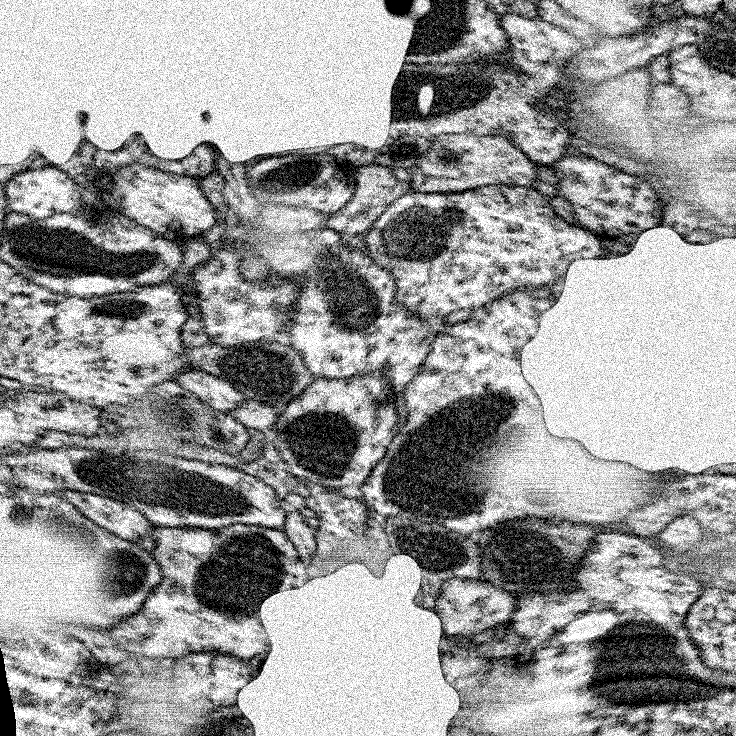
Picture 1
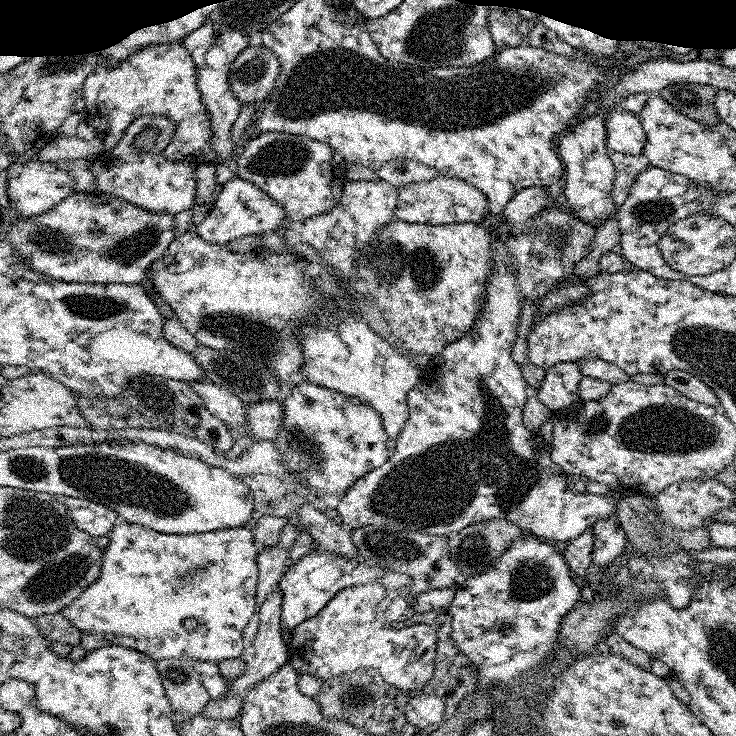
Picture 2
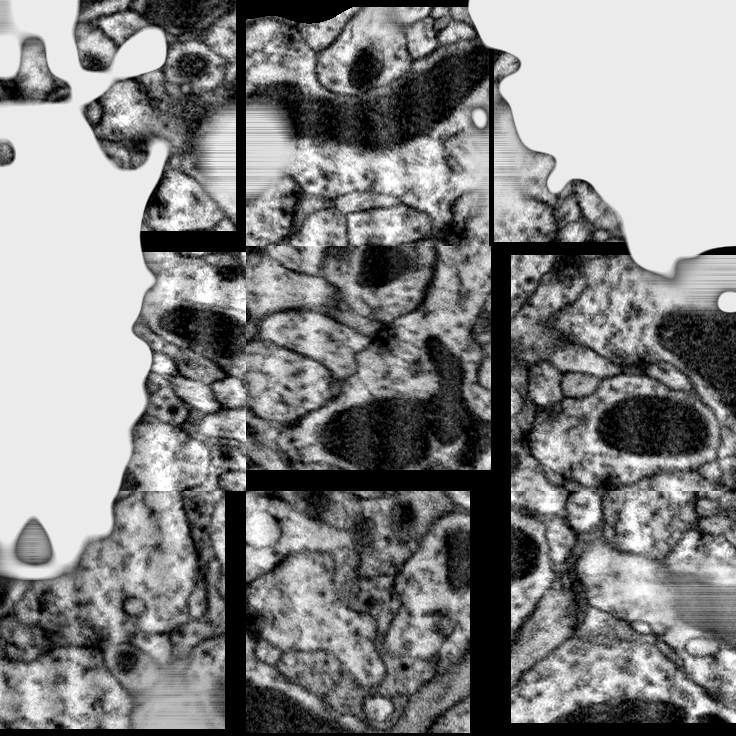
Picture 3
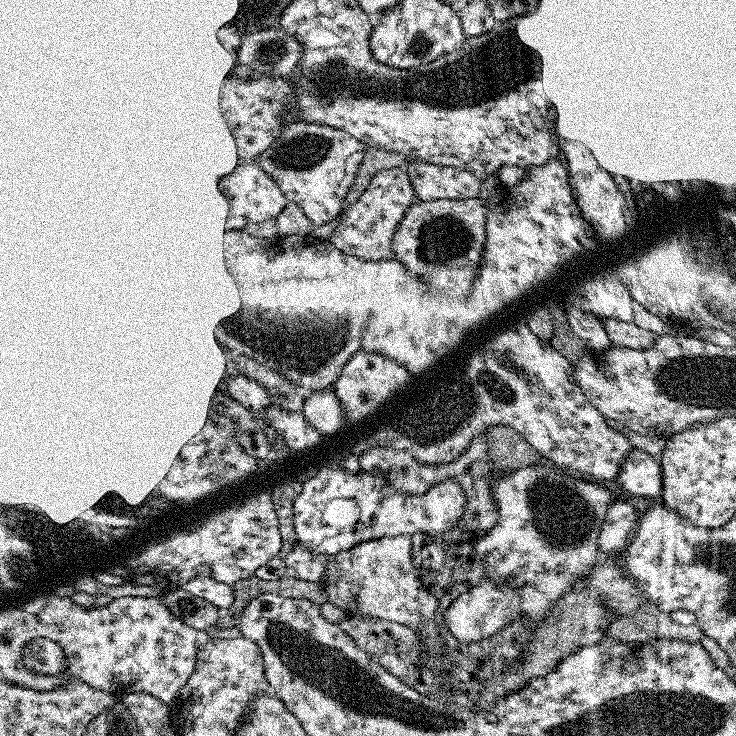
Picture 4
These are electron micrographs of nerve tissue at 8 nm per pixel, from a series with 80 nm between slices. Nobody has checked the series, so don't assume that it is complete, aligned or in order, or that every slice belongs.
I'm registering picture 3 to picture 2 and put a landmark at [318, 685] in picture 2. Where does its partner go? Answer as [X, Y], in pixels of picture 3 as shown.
[275, 654]

